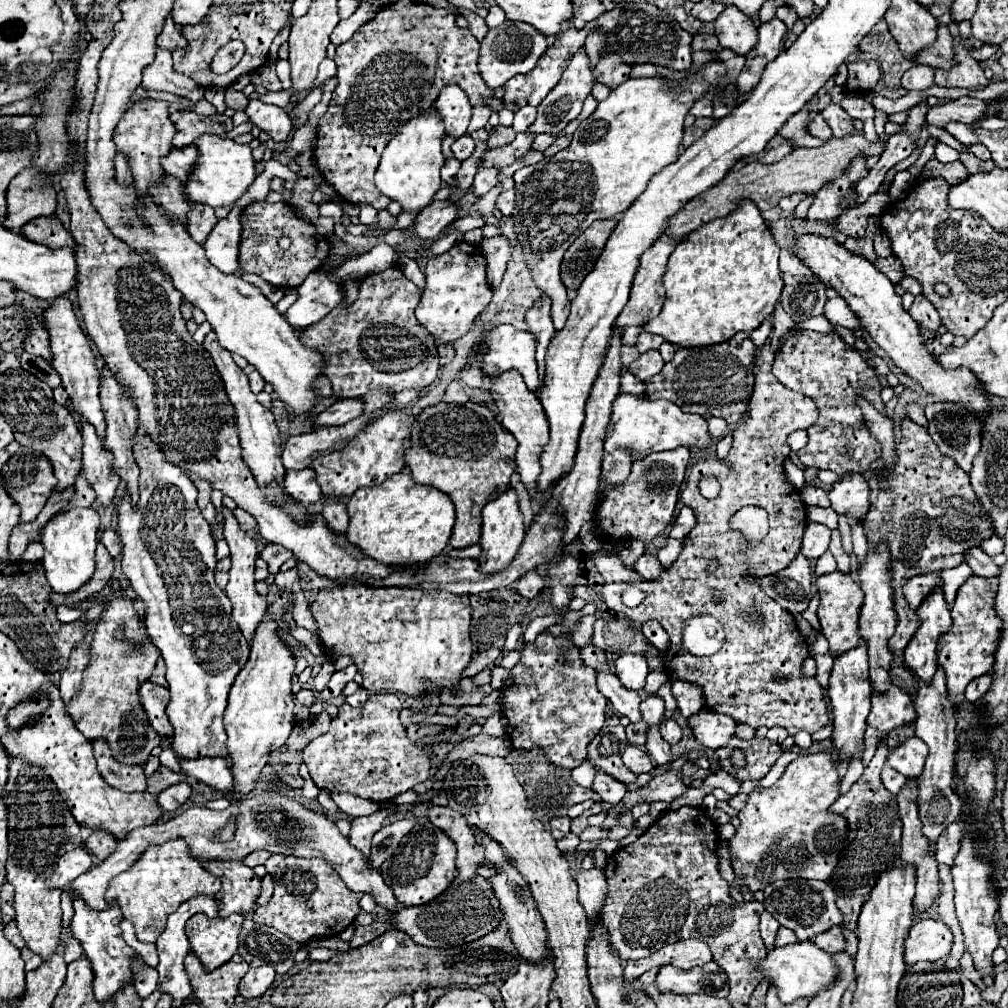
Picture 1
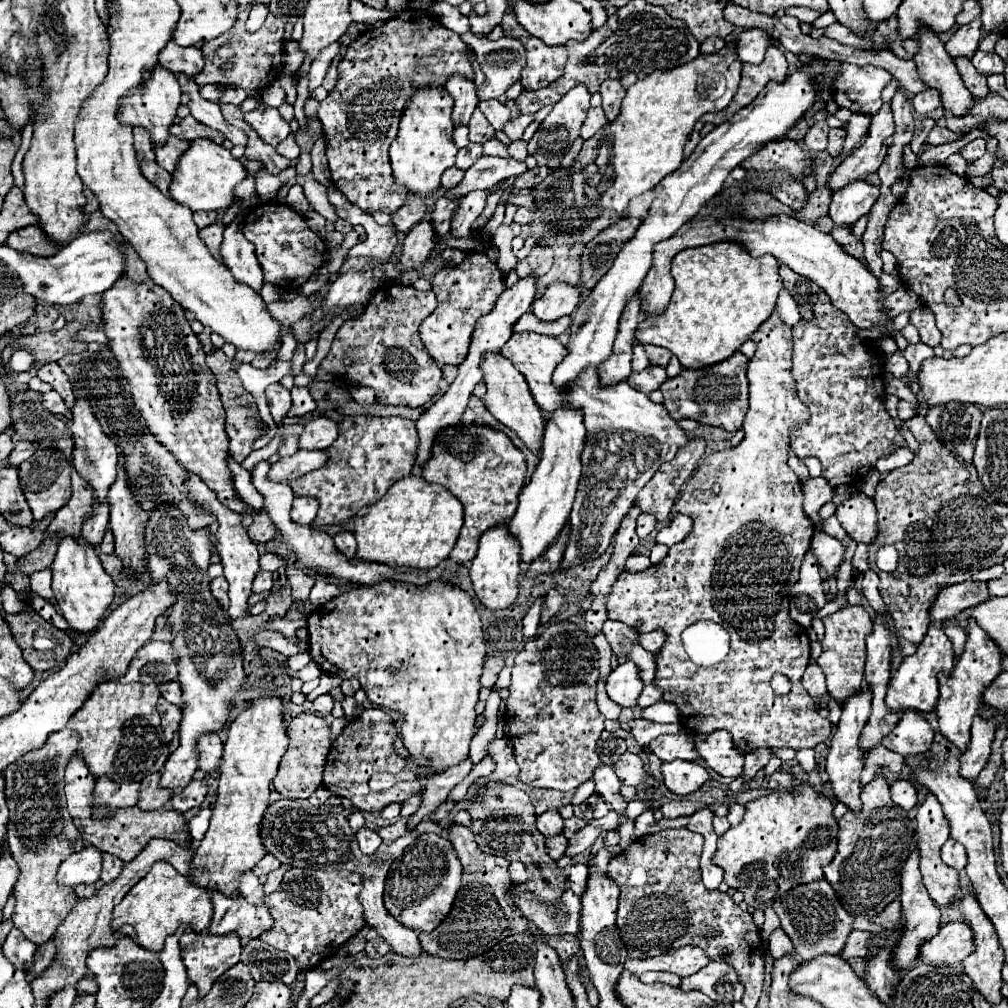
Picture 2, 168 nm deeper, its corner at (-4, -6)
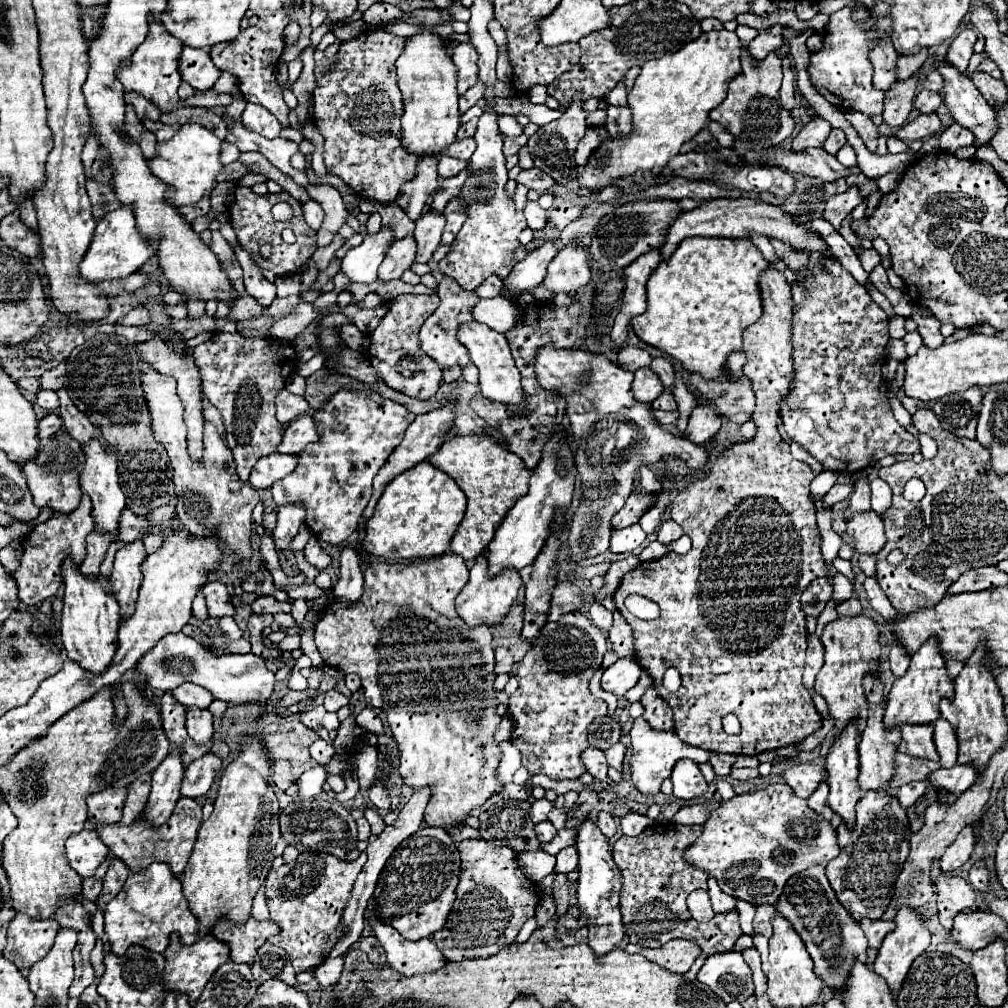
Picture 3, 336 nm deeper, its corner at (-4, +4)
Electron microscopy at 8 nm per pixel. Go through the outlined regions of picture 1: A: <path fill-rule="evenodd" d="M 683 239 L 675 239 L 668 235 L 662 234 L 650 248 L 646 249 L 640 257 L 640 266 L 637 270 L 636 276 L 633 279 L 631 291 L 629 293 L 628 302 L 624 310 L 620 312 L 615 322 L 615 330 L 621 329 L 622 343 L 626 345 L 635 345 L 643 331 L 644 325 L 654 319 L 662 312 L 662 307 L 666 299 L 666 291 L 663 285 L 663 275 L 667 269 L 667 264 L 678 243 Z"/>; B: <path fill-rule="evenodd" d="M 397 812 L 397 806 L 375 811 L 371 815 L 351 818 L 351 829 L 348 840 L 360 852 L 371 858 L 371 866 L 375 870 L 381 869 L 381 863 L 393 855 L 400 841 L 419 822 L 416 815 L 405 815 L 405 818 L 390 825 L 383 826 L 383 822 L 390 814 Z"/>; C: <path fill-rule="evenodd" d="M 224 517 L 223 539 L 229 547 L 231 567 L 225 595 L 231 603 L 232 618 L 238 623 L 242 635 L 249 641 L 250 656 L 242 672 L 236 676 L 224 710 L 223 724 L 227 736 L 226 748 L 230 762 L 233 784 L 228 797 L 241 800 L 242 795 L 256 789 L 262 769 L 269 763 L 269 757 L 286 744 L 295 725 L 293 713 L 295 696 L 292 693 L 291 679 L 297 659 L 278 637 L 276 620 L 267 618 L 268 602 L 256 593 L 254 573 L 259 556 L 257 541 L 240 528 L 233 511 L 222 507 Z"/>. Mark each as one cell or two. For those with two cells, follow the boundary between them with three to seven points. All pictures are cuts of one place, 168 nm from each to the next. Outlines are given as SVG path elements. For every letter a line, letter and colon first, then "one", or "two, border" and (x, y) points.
A: one
B: two, border (382, 825), (371, 839), (369, 856)
C: two, border (265, 616), (254, 630), (250, 642)

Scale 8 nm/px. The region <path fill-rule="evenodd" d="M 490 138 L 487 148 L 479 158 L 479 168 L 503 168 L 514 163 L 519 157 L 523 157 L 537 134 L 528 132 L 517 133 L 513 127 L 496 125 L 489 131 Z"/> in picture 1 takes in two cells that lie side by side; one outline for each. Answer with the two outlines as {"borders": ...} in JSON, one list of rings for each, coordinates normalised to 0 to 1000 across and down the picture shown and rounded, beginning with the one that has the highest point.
{"borders":[[[[496,123],[488,126],[485,132],[486,137],[483,140],[483,147],[495,146],[507,142],[513,134],[509,126],[501,126]]],[[[524,131],[513,132],[510,140],[495,146],[481,147],[475,157],[475,167],[499,167],[510,162],[515,156],[519,156],[533,133]]]]}

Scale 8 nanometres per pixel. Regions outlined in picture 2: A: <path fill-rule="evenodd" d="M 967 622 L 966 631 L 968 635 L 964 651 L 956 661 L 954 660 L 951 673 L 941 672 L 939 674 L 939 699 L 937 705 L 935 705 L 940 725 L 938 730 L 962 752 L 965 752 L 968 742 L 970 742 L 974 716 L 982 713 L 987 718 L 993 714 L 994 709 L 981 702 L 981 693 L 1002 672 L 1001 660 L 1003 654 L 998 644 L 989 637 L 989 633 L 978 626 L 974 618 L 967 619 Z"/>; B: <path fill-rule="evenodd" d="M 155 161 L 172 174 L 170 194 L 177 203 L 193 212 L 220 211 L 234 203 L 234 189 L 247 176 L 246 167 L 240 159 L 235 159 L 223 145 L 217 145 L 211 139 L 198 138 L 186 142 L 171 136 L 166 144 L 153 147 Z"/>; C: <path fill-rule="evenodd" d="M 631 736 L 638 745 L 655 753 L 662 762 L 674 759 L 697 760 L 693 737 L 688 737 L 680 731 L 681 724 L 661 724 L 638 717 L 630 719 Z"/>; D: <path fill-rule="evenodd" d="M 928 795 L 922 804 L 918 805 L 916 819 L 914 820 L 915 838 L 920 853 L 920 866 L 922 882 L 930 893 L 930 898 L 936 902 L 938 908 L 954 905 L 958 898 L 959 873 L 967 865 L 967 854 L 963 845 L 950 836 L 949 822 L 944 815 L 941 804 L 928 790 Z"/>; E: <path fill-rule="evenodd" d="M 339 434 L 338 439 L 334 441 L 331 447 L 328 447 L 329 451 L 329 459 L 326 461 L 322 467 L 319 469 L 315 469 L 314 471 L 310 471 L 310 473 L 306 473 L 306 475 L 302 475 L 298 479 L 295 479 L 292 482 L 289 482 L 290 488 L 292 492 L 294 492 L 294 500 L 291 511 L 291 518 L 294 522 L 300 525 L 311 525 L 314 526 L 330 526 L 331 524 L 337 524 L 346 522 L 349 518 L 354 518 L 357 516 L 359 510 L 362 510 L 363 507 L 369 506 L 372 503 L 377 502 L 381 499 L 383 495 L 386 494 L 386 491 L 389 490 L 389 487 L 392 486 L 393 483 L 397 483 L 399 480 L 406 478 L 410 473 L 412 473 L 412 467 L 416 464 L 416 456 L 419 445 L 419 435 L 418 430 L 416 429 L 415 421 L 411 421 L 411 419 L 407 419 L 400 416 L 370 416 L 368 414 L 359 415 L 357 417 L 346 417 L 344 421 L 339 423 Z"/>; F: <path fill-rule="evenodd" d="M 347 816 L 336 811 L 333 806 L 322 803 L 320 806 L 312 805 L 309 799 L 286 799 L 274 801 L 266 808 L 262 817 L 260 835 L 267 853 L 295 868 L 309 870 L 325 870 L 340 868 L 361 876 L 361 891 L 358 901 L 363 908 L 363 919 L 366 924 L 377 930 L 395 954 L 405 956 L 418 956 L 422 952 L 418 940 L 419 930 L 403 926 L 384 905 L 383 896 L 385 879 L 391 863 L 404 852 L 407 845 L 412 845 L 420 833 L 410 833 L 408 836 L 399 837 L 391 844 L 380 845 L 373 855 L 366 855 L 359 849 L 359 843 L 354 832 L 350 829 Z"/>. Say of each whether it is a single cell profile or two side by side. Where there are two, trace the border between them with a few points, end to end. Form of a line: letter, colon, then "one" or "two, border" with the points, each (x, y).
A: one
B: two, border (190, 142), (187, 149), (177, 160), (173, 173)
C: two, border (681, 732), (662, 733), (654, 738), (647, 747)
D: two, border (950, 836), (940, 847), (940, 858), (957, 872)
E: two, border (295, 495), (308, 494), (313, 496), (318, 502), (313, 523)
F: one

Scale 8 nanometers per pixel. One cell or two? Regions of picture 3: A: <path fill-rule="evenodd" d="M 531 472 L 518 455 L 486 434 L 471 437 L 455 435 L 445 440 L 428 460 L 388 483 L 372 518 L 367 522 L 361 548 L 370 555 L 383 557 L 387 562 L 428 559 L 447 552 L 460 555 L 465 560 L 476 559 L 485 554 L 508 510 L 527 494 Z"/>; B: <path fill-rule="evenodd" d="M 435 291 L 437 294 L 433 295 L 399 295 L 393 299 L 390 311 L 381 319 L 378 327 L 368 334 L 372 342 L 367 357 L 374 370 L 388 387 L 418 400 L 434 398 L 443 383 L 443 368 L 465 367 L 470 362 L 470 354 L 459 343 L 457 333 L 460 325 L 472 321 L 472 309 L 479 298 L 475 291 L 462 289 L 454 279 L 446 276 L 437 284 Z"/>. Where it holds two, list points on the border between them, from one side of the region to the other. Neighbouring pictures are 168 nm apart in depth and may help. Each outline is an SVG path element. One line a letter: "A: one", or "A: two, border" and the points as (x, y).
A: two, border (426, 460), (443, 470), (465, 494), (464, 513), (451, 537), (449, 551)
B: two, border (437, 294), (438, 306), (421, 324), (418, 340), (421, 350), (442, 368)

